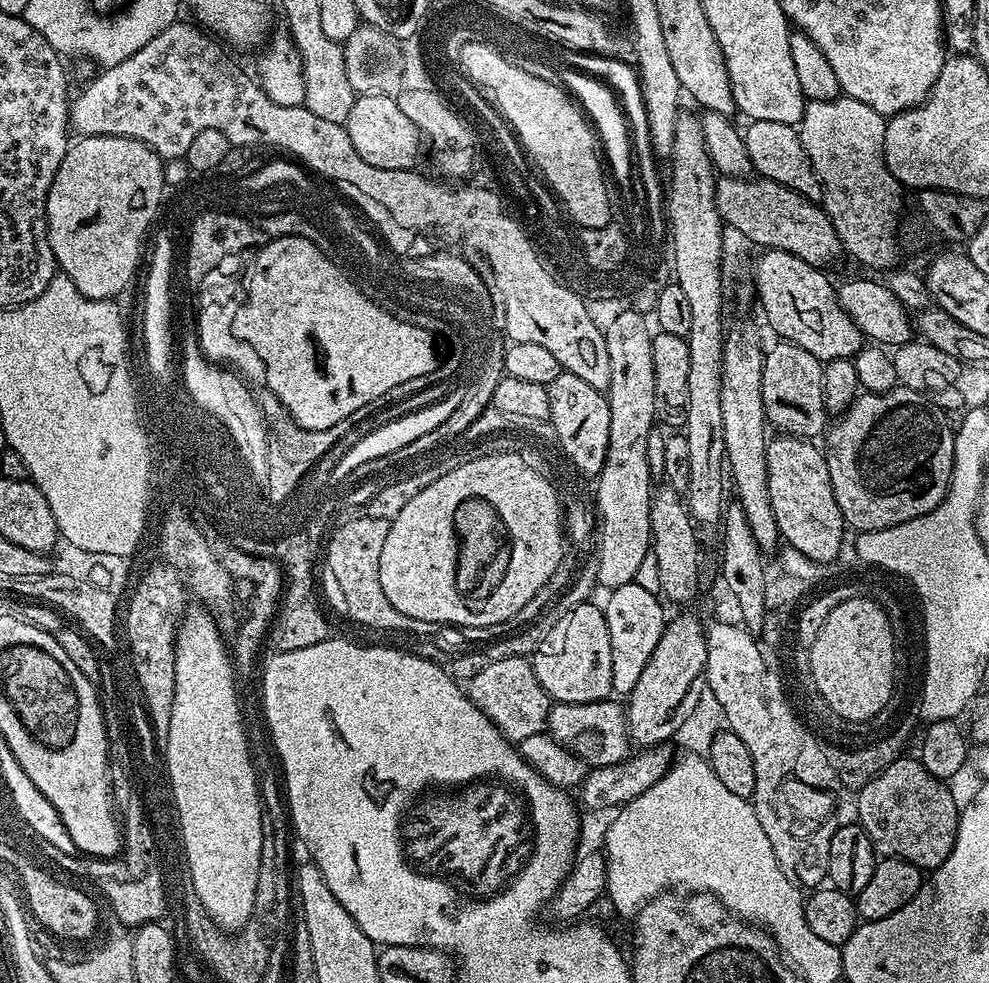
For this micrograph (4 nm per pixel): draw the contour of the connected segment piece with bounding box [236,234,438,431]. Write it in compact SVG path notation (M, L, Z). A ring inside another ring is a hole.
M307 235L278 236L269 239L259 251L260 264L256 264L256 280L252 280L252 300L248 300L248 308L240 312L240 320L236 320L236 332L240 332L244 340L252 340L252 344L260 348L260 356L268 360L267 391L274 393L283 402L284 408L291 414L292 420L298 427L307 431L326 430L342 422L342 418L354 414L354 410L366 406L366 402L374 402L374 398L382 398L386 390L394 390L394 386L402 382L410 382L410 378L423 381L437 368L436 348L432 345L433 334L419 328L418 325L399 320L392 312L388 312L382 305L376 304L370 297L360 292L355 282L349 280L347 273L335 265L313 241L308 240Z

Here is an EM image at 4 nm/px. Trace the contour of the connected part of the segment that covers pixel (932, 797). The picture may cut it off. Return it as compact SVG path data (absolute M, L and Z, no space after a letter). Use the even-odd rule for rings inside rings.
M898 759L855 793L857 816L855 819L860 827L866 830L872 847L881 857L905 860L921 870L934 870L942 866L942 862L946 862L950 850L954 850L954 838L958 834L961 805L956 804L948 787L945 781L939 780L937 776L931 776L920 765L919 759Z

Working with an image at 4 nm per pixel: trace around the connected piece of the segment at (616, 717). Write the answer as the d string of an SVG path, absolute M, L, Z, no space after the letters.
M616 698L585 704L553 703L548 712L546 731L559 744L565 744L571 752L581 756L592 768L622 762L630 752L628 713L625 705Z

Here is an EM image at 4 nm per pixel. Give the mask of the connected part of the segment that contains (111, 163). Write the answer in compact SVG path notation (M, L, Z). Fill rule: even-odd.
M85 136L69 147L48 191L47 234L59 271L69 276L77 292L91 300L112 300L132 280L140 264L144 235L164 196L165 161L150 146L121 136Z

